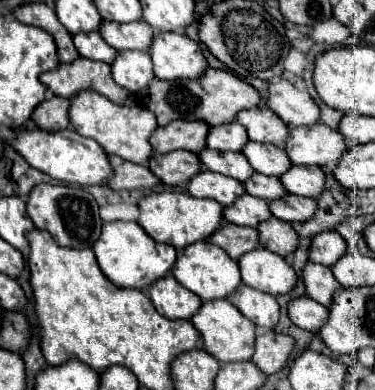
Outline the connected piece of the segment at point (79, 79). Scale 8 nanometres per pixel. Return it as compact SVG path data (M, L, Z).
M80 58L78 62L72 62L72 64L60 64L60 68L54 72L48 72L48 74L42 74L42 84L48 86L48 90L56 96L62 96L62 98L74 98L78 92L82 90L94 90L102 96L106 96L108 100L116 102L116 104L134 104L136 98L132 92L120 88L114 78L112 78L112 72L110 72L110 64L106 62L96 62L96 60L88 60L88 58Z

